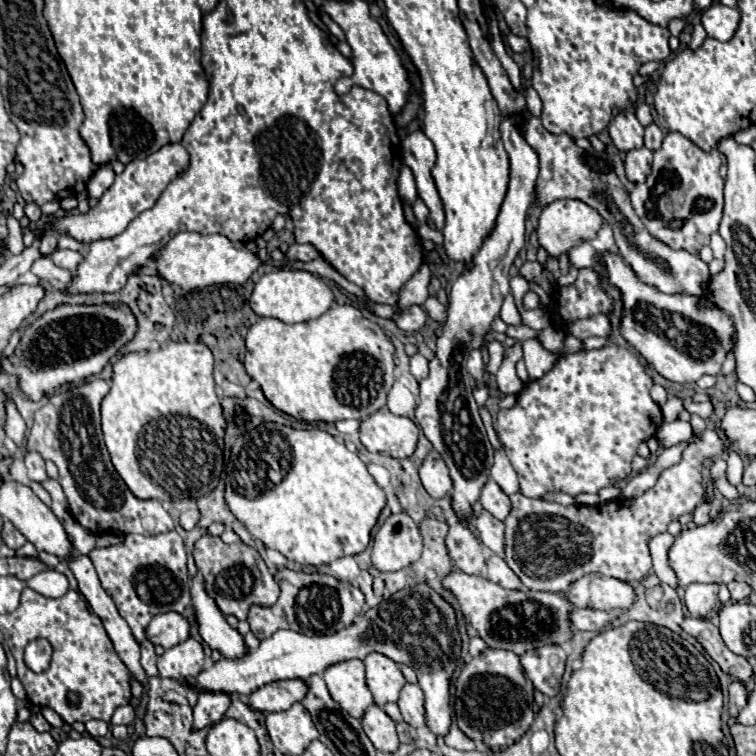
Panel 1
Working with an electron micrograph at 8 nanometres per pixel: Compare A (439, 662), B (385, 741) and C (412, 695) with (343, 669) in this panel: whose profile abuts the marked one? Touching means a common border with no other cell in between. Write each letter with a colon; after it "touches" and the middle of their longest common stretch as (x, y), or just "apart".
A: touches (342, 661)
B: touches (365, 711)
C: apart

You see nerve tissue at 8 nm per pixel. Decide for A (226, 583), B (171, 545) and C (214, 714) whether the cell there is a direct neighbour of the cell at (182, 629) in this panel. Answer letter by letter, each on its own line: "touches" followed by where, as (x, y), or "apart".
A: apart
B: touches (159, 614)
C: apart

